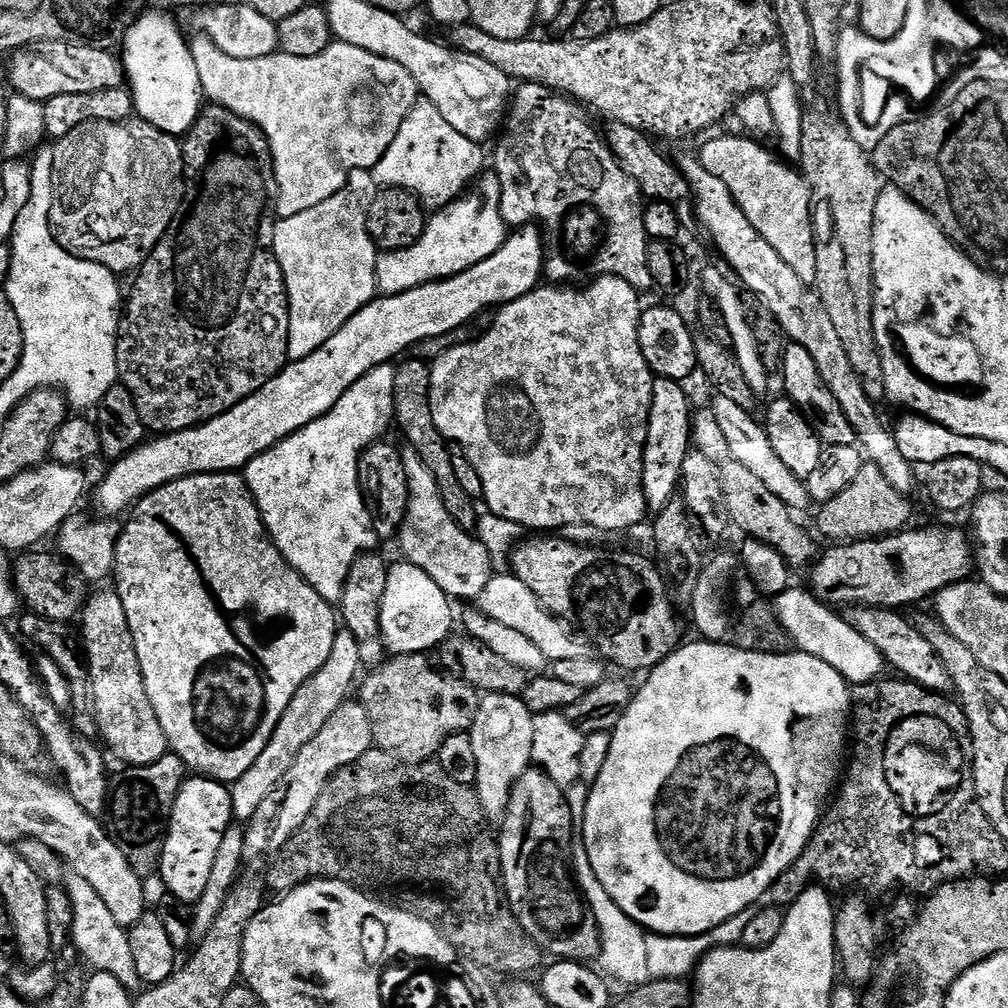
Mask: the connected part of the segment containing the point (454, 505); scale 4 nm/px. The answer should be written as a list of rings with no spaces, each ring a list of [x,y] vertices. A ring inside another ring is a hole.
[[[415,358],[405,359],[396,364],[396,377],[394,378],[394,413],[395,427],[400,427],[402,435],[408,439],[407,447],[422,458],[426,470],[434,474],[434,482],[438,482],[440,497],[444,499],[446,514],[462,526],[462,530],[475,533],[476,529],[476,504],[473,497],[462,490],[458,483],[458,478],[454,474],[454,465],[450,463],[449,441],[445,440],[444,435],[434,426],[434,414],[430,410],[430,386],[432,385],[432,369],[423,360]],[[408,360],[408,361],[407,361]],[[404,363],[405,364],[402,364]]]

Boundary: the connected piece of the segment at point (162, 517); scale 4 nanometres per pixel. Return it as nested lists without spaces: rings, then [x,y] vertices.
[[[239,471],[207,472],[170,482],[136,501],[128,518],[128,525],[125,523],[121,527],[116,543],[114,590],[122,598],[126,622],[130,622],[130,634],[134,638],[138,666],[142,666],[146,692],[150,694],[158,722],[162,722],[162,730],[166,730],[169,749],[182,758],[185,769],[231,786],[238,778],[242,778],[242,774],[246,774],[246,770],[250,770],[250,766],[254,766],[258,754],[266,750],[266,742],[270,742],[274,726],[278,726],[278,718],[282,718],[286,706],[290,706],[290,698],[298,694],[298,686],[309,680],[320,669],[322,662],[330,658],[338,631],[337,609],[326,598],[322,598],[322,594],[318,594],[318,590],[314,590],[314,586],[310,586],[310,582],[306,582],[302,574],[290,566],[290,562],[286,562],[268,535],[268,527],[264,525],[264,517],[260,515],[256,499]]]

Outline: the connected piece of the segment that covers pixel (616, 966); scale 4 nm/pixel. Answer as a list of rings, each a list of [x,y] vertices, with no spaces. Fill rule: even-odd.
[[[579,780],[567,787],[565,796],[570,806],[572,820],[572,864],[575,866],[576,880],[584,895],[591,913],[594,914],[595,922],[598,924],[601,955],[598,960],[601,971],[610,978],[616,977],[618,981],[633,988],[640,986],[651,979],[649,966],[647,965],[646,934],[645,931],[626,915],[621,907],[614,902],[610,894],[606,892],[605,886],[599,882],[598,876],[590,864],[590,858],[586,851],[584,838],[585,810],[588,801],[589,785]]]

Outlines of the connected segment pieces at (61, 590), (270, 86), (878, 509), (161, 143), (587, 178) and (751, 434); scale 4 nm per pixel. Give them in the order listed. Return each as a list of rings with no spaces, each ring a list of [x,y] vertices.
[[[24,550],[15,557],[10,568],[10,576],[14,581],[17,593],[22,601],[23,607],[34,614],[42,614],[42,618],[54,618],[54,622],[72,622],[84,611],[84,603],[90,595],[89,581],[85,580],[74,565],[65,562],[59,555],[51,556],[48,552],[41,550]]]
[[[200,34],[197,37],[197,40],[191,41],[192,53],[194,54],[194,66],[198,66],[198,78],[202,82],[205,97],[211,103],[221,104],[226,110],[255,124],[257,128],[263,130],[264,137],[268,140],[272,151],[274,212],[280,218],[302,214],[302,210],[310,210],[322,202],[326,202],[326,198],[330,198],[334,194],[338,194],[338,190],[342,190],[349,174],[354,170],[363,168],[371,170],[386,154],[390,142],[394,142],[398,130],[402,130],[402,122],[408,117],[417,100],[421,99],[420,88],[414,82],[414,78],[410,78],[410,70],[406,70],[406,66],[398,66],[398,62],[390,62],[390,58],[378,58],[378,54],[370,54],[370,50],[358,50],[358,46],[334,42],[326,50],[322,50],[322,54],[314,54],[314,58],[294,58],[281,51],[266,58],[230,58],[230,54],[224,54],[218,46],[214,46],[214,42],[209,36]]]
[[[866,462],[854,482],[850,482],[838,498],[830,498],[830,502],[819,505],[815,531],[829,536],[832,542],[867,540],[905,531],[910,524],[908,519],[912,516],[912,508],[904,500],[907,500],[905,493],[894,490],[890,482],[886,482],[882,470]]]
[[[129,118],[118,122],[102,122],[91,120],[66,134],[54,144],[54,170],[52,171],[52,202],[48,206],[48,225],[52,228],[52,237],[62,250],[72,256],[77,256],[90,262],[98,262],[117,274],[135,273],[146,262],[146,258],[156,248],[157,242],[166,234],[168,227],[180,212],[180,204],[184,200],[184,149],[177,137],[166,134],[146,121],[139,118]]]
[[[521,83],[517,88],[520,89],[517,92],[515,89],[514,95],[511,97],[510,107],[506,112],[502,131],[499,133],[499,136],[501,135],[500,141],[496,144],[494,175],[500,183],[500,213],[505,225],[512,230],[532,225],[539,226],[542,229],[544,238],[544,276],[547,279],[552,279],[549,281],[553,285],[580,286],[585,282],[597,280],[599,276],[617,276],[626,282],[630,282],[630,286],[634,286],[637,290],[651,289],[653,282],[650,278],[650,266],[646,266],[646,250],[650,243],[646,234],[646,226],[644,225],[644,205],[646,200],[645,197],[640,195],[639,186],[622,170],[622,166],[618,166],[618,162],[614,158],[612,151],[609,150],[607,139],[602,135],[601,129],[599,132],[588,121],[589,113],[577,101],[561,93],[554,92],[551,88],[526,83]]]
[[[715,395],[713,401],[710,407],[718,421],[718,426],[721,427],[722,434],[726,437],[729,457],[742,462],[746,470],[752,471],[765,484],[770,494],[778,494],[778,498],[782,498],[782,502],[789,510],[809,507],[807,483],[790,474],[790,470],[786,470],[785,464],[782,463],[782,458],[774,454],[774,446],[770,446],[770,438],[763,423],[753,413],[742,410],[742,406],[736,405],[735,402],[730,402],[730,398]]]

